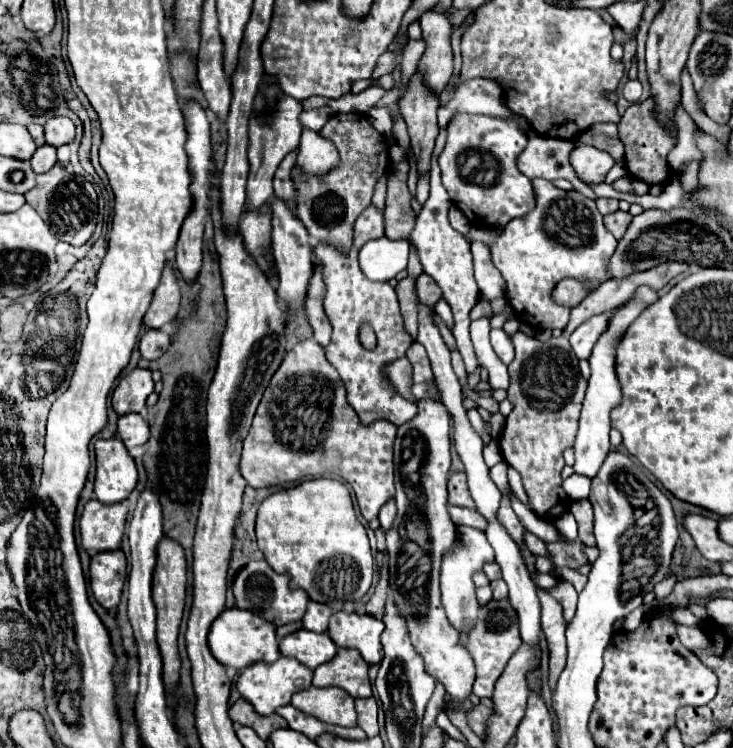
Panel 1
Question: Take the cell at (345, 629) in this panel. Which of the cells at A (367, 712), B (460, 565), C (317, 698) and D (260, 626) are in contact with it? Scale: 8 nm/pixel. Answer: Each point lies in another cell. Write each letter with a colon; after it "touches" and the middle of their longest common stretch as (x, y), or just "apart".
A: apart
B: apart
C: apart
D: apart

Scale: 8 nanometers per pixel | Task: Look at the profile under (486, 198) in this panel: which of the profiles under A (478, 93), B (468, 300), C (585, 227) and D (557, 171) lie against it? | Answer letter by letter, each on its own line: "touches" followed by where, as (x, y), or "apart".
A: touches (478, 113)
B: touches (440, 169)
C: touches (522, 215)
D: touches (517, 163)

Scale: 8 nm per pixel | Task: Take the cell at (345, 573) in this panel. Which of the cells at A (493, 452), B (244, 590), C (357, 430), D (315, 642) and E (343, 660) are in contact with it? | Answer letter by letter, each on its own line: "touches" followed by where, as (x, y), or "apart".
A: apart
B: touches (288, 579)
C: touches (321, 476)
D: apart
E: apart

